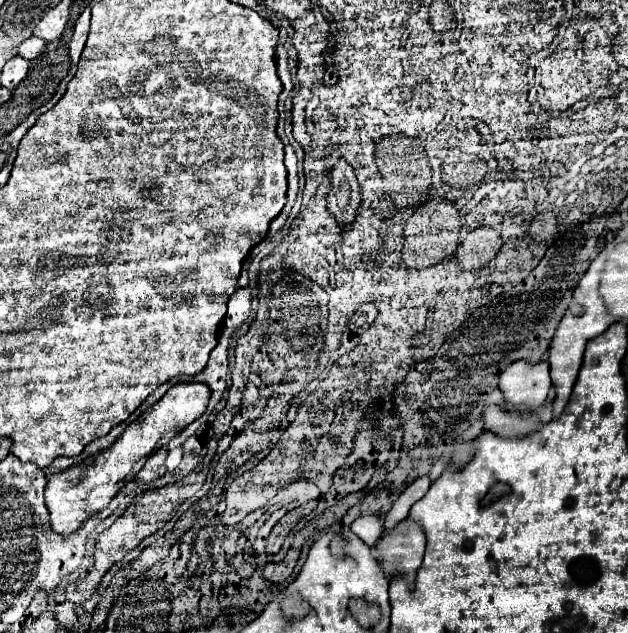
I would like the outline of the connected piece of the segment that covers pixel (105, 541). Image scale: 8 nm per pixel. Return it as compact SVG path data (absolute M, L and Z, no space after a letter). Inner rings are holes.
M166 485L166 487L158 487L158 489L152 489L152 491L146 491L144 493L144 499L140 503L132 503L124 509L124 513L104 531L98 535L96 539L96 547L94 547L94 565L92 569L88 571L88 575L84 579L76 579L74 583L68 583L66 589L64 589L64 595L68 601L76 603L76 605L82 605L86 599L90 599L90 595L96 591L100 579L104 577L104 573L116 563L116 561L122 561L124 555L138 547L140 541L156 531L160 531L170 519L172 515L176 513L178 509L178 503L180 501L180 489L176 485Z

